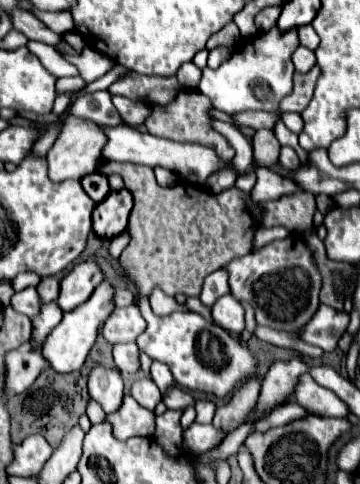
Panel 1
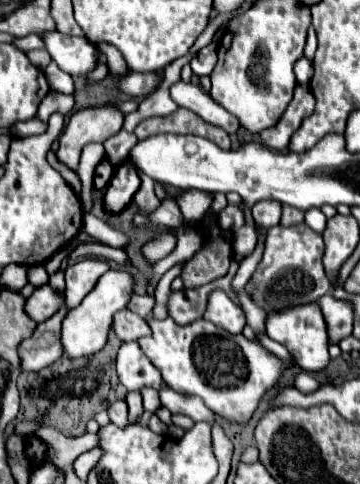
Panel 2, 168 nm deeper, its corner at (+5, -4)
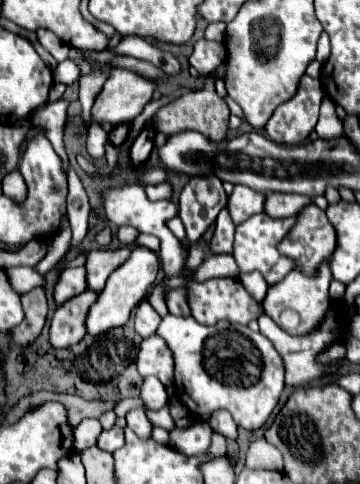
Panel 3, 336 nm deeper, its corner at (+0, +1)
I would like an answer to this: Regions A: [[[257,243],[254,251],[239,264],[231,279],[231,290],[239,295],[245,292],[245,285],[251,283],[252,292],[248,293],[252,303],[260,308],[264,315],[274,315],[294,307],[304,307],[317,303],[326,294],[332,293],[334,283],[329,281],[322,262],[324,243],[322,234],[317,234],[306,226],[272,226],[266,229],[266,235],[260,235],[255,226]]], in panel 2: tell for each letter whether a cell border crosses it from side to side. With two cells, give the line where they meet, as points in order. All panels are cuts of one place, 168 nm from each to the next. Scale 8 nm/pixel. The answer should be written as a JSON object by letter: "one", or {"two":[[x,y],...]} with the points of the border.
{"A":{"two":[[264,236],[264,249],[250,276],[250,281]]}}

